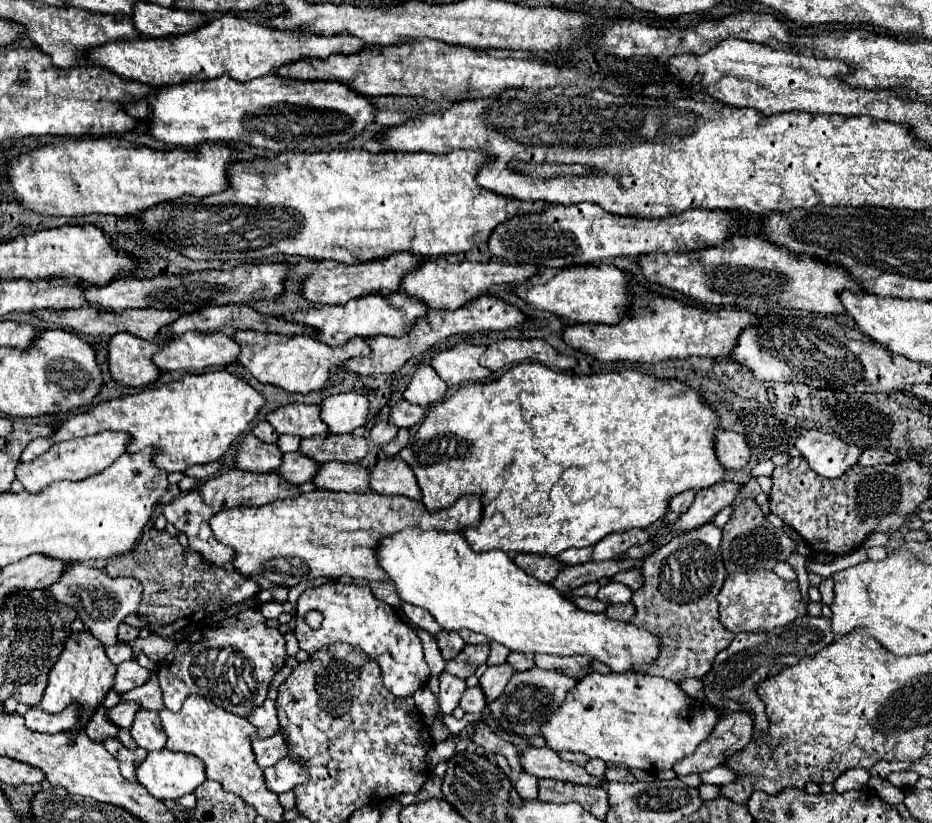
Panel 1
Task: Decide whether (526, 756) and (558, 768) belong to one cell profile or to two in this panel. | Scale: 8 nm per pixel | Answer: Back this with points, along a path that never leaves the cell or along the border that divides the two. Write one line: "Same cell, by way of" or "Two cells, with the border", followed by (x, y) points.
Same cell, by way of (542, 761)

